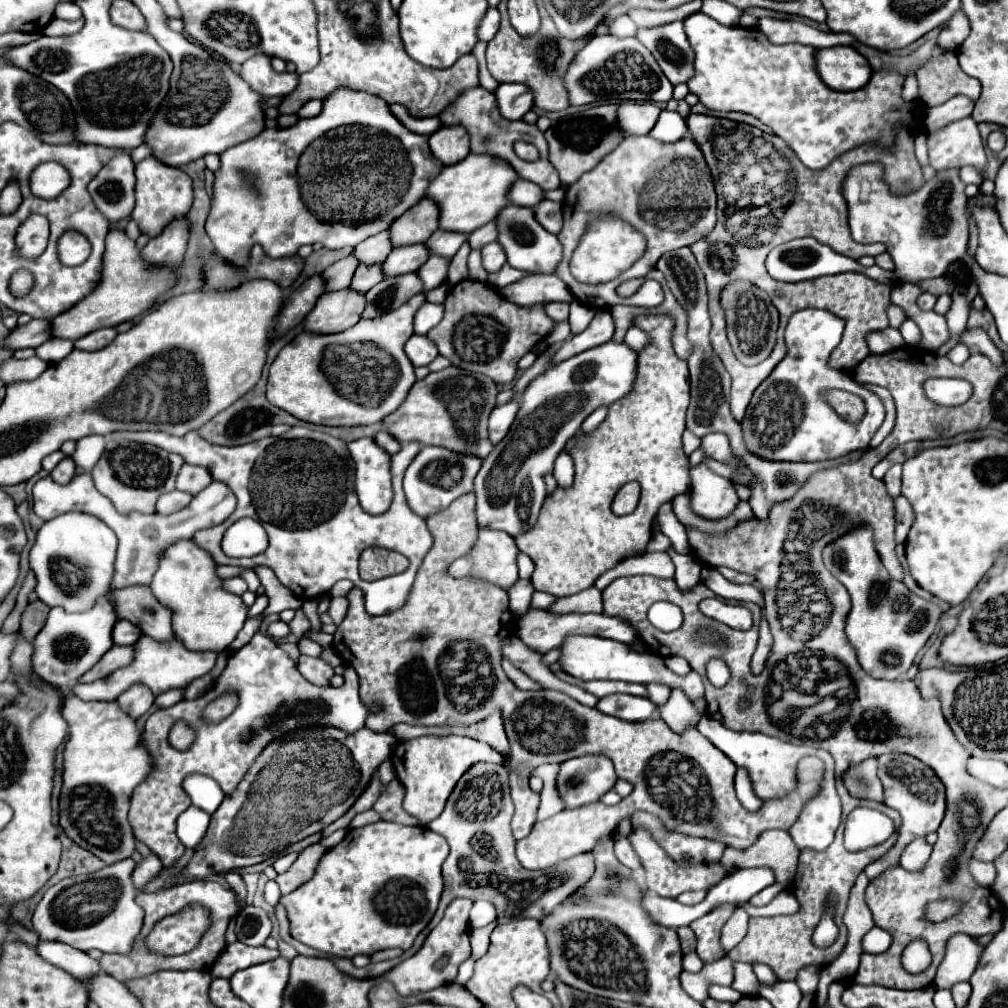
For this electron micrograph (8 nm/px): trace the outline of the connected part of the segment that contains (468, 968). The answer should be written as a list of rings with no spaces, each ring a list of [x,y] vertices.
[[[468,957],[462,965],[460,965],[460,971],[458,971],[458,977],[456,977],[456,983],[458,985],[464,985],[470,977],[472,977],[472,971],[474,971],[474,959],[472,957]]]

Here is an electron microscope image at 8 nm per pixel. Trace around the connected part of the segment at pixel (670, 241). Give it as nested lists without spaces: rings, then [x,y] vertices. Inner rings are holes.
[[[650,135],[644,137],[626,137],[610,155],[606,155],[596,169],[584,173],[576,183],[566,189],[564,195],[564,227],[558,233],[558,239],[564,247],[562,261],[556,267],[556,275],[570,287],[572,295],[590,307],[608,309],[616,303],[638,305],[638,307],[658,307],[664,299],[660,285],[642,285],[632,297],[620,297],[616,293],[618,285],[634,279],[644,277],[650,269],[654,269],[660,255],[692,245],[704,239],[712,227],[716,225],[716,191],[712,183],[710,169],[706,165],[704,153],[692,135],[676,143],[660,143]],[[598,213],[614,213],[632,223],[648,241],[644,257],[640,257],[624,275],[608,281],[604,285],[584,285],[572,279],[568,261],[588,219],[594,219]]]

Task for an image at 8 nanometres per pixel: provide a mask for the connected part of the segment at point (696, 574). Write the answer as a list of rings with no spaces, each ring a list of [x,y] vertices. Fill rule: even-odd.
[[[668,549],[674,565],[676,565],[676,577],[674,581],[682,591],[694,589],[694,585],[700,583],[700,569],[702,565],[692,557],[692,555],[678,555],[672,549]]]

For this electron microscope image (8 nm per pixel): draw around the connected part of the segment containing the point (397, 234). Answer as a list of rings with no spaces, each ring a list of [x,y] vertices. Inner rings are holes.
[[[424,197],[420,203],[410,207],[390,225],[392,247],[396,249],[426,243],[428,237],[436,231],[436,217],[438,217],[436,205]]]

